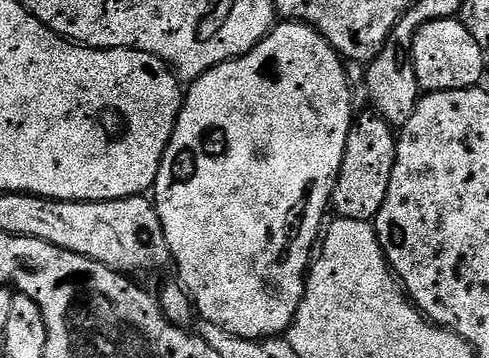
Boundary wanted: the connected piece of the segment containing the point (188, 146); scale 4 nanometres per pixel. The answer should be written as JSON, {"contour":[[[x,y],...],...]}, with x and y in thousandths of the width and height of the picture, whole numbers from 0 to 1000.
{"contour":[[[579,56],[556,73],[554,87],[501,156],[444,179],[380,243],[358,366],[337,413],[337,436],[317,494],[313,561],[346,682],[350,732],[366,740],[364,785],[391,830],[413,897],[444,905],[444,916],[487,944],[560,944],[595,919],[595,899],[607,883],[607,860],[628,802],[640,701],[654,673],[673,598],[677,539],[697,480],[697,447],[706,436],[706,402],[718,366],[718,229],[710,221],[708,190],[703,165],[673,126],[665,101],[620,61]]]}

